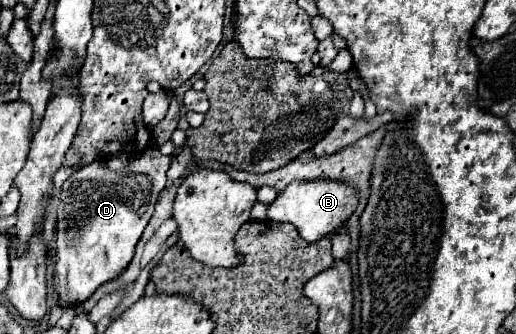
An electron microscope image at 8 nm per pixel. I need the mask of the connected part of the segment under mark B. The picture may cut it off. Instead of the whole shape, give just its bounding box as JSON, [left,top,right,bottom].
[267,181,357,243]

